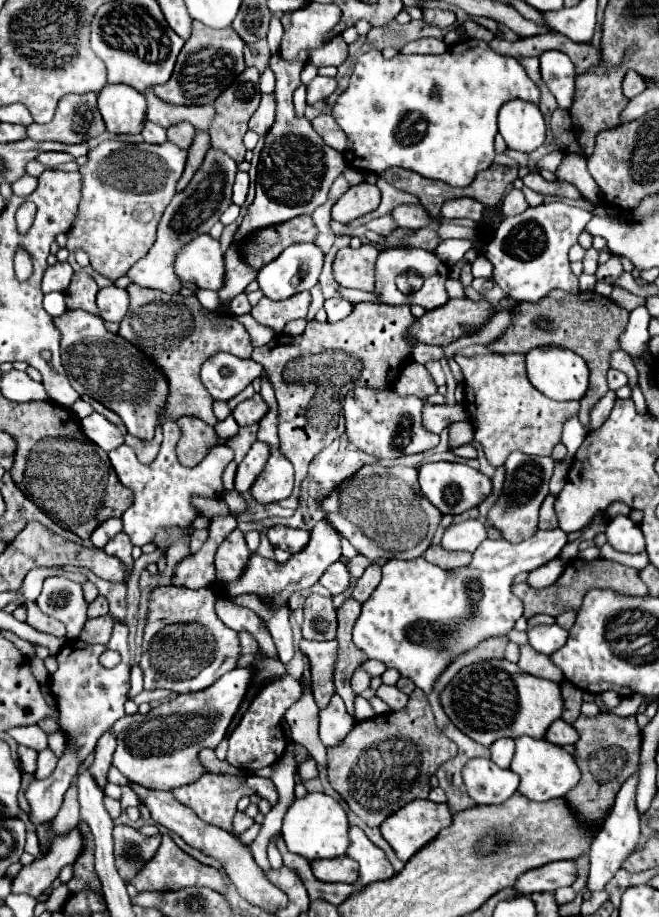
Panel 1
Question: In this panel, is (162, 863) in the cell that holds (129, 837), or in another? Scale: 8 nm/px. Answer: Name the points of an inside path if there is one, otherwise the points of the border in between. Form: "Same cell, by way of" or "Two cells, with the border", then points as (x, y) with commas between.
Two cells, with the border (131, 883), (131, 880), (134, 880), (134, 877), (141, 873), (141, 870), (158, 852), (162, 833)

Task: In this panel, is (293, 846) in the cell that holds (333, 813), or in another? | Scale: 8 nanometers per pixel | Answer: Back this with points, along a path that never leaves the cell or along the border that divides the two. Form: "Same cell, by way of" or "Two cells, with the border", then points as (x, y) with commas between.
Same cell, by way of (316, 835)

